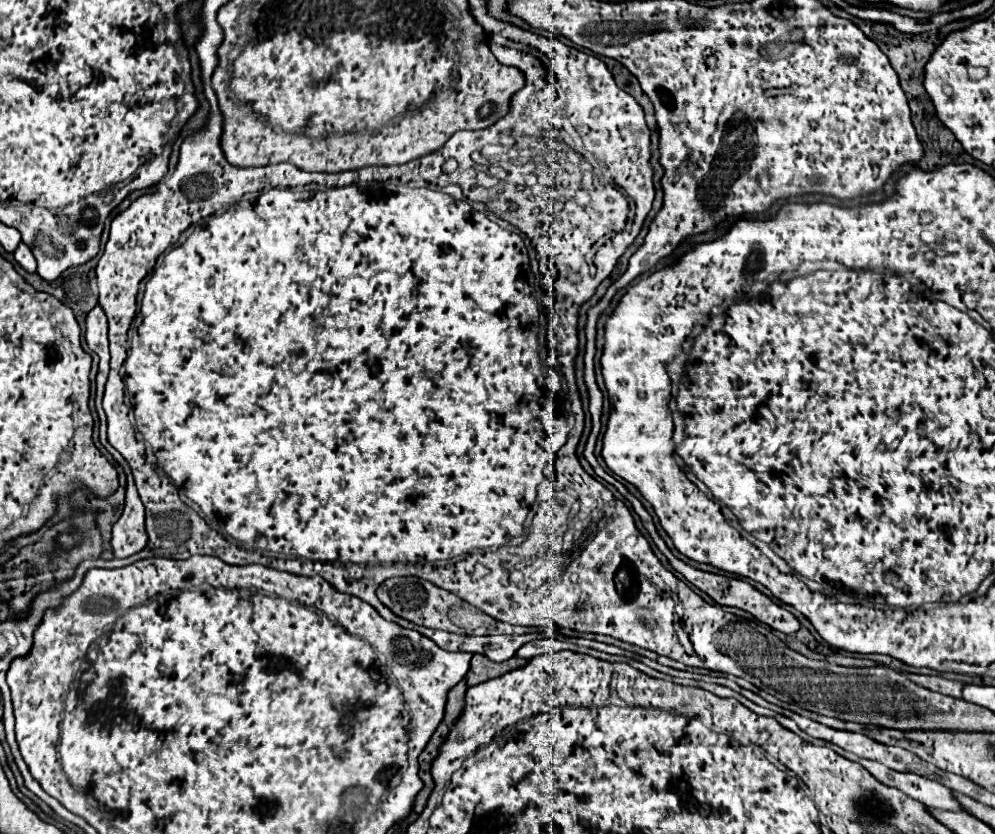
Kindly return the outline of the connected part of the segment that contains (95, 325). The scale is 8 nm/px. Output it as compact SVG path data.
M96 305L88 315L86 315L86 331L84 331L84 339L90 347L90 351L94 351L100 357L100 365L98 365L98 375L96 375L96 387L102 391L106 377L108 377L108 337L106 337L108 325L106 325L106 315L104 309L100 305Z

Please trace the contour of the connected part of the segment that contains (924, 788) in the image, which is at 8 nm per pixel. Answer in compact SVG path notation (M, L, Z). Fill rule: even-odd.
M826 743L830 745L838 755L856 761L860 765L864 765L864 769L868 769L880 783L888 785L888 787L896 787L898 791L908 793L912 799L924 803L926 807L934 807L934 809L946 809L946 811L964 811L960 807L960 803L956 803L956 799L952 799L952 791L948 787L944 787L942 783L936 783L932 779L920 777L916 773L898 773L892 771L876 761L868 761L868 759L860 759L854 753L844 751L842 747L834 745L834 743Z

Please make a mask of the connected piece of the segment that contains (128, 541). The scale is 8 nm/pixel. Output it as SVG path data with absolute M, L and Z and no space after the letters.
M130 477L126 487L126 503L120 519L112 527L110 549L114 557L130 557L144 549L146 545L146 529L144 529L144 505L136 493L134 481Z

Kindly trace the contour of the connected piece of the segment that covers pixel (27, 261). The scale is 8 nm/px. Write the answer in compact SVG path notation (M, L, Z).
M20 241L20 245L16 247L16 251L14 251L14 259L26 269L26 271L36 271L36 259L34 259L34 255L32 255L32 251L28 249L28 245L26 243L22 243Z

